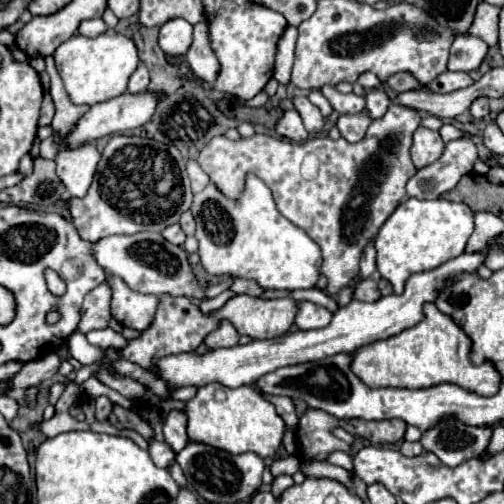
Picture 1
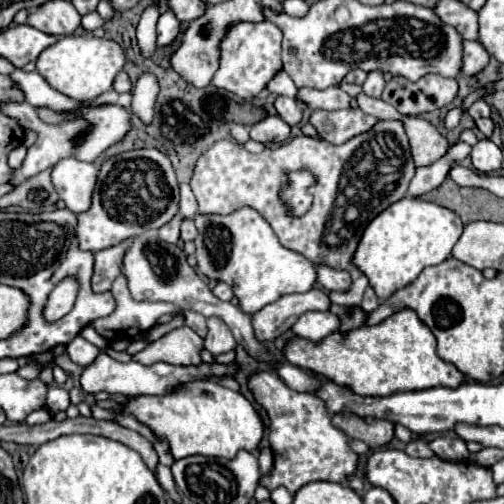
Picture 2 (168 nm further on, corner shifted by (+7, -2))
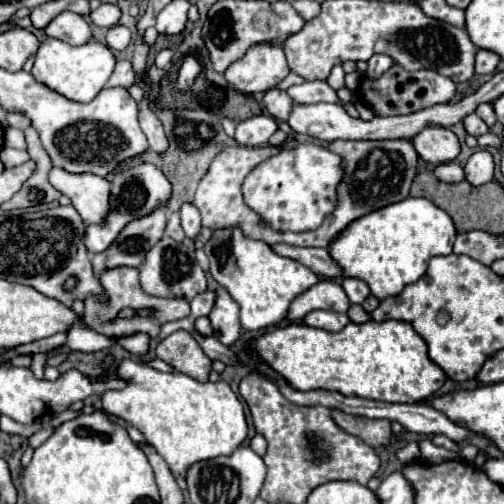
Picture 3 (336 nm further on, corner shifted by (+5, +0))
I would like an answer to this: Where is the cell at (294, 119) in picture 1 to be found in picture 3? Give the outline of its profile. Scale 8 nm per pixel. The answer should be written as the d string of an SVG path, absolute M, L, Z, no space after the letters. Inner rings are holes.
M257 115L251 119L245 119L237 123L237 133L235 139L241 145L249 147L261 147L267 145L267 139L277 131L277 121L271 115Z

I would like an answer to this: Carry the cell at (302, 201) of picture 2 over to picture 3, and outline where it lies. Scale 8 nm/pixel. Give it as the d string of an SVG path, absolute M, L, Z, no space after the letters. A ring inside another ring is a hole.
M301 143L297 149L281 151L279 155L263 161L243 183L247 205L279 231L309 231L335 207L335 183L343 177L339 155L313 143Z

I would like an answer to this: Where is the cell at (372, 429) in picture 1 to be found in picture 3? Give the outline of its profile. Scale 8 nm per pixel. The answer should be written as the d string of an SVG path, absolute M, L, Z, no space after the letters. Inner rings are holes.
M339 409L331 411L333 421L347 433L363 439L367 445L371 447L379 447L379 445L389 445L391 441L391 421L389 419L363 419L357 415L347 415Z

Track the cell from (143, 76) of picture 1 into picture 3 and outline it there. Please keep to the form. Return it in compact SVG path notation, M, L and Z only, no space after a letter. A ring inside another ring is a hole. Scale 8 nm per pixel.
M119 59L117 65L115 65L113 75L107 81L107 87L125 87L125 89L129 89L133 83L135 83L135 75L133 75L131 63L125 61L125 59Z

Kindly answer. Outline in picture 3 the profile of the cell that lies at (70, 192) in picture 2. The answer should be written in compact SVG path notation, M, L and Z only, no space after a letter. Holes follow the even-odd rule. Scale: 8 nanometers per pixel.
M53 167L49 173L51 185L71 199L85 223L101 223L107 215L109 181L95 173L69 173Z

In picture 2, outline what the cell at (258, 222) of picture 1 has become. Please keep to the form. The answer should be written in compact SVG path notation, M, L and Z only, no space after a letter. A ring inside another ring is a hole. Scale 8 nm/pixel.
M251 207L229 215L197 215L197 265L199 271L215 281L227 283L239 299L239 309L247 315L257 313L287 293L303 293L315 287L315 265L303 255L285 249L271 225Z

